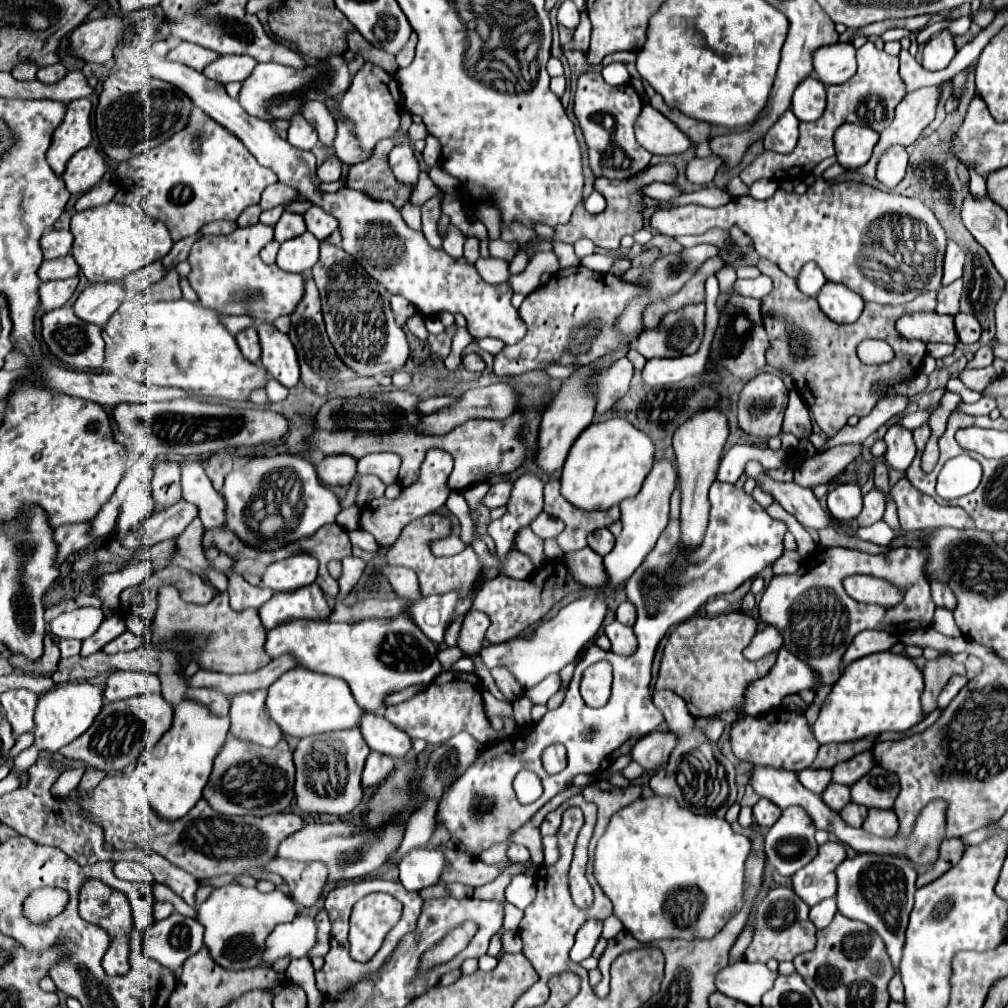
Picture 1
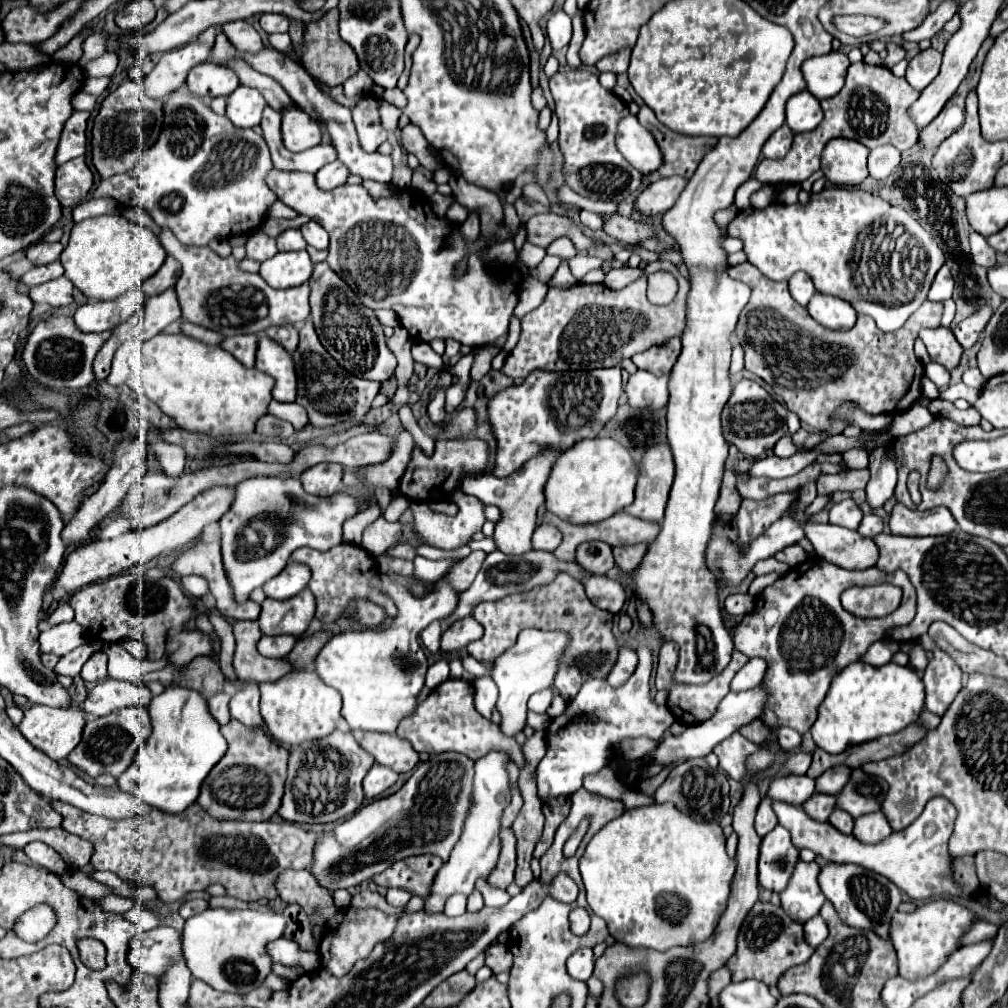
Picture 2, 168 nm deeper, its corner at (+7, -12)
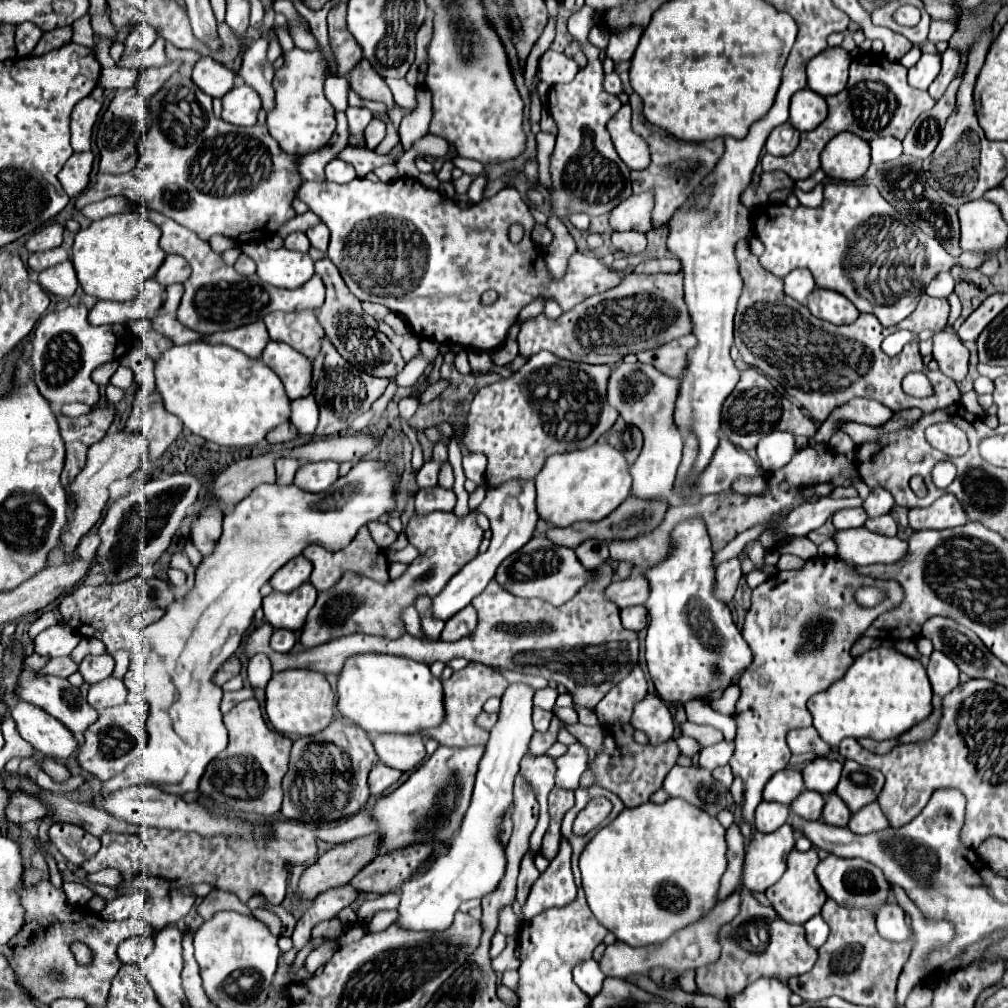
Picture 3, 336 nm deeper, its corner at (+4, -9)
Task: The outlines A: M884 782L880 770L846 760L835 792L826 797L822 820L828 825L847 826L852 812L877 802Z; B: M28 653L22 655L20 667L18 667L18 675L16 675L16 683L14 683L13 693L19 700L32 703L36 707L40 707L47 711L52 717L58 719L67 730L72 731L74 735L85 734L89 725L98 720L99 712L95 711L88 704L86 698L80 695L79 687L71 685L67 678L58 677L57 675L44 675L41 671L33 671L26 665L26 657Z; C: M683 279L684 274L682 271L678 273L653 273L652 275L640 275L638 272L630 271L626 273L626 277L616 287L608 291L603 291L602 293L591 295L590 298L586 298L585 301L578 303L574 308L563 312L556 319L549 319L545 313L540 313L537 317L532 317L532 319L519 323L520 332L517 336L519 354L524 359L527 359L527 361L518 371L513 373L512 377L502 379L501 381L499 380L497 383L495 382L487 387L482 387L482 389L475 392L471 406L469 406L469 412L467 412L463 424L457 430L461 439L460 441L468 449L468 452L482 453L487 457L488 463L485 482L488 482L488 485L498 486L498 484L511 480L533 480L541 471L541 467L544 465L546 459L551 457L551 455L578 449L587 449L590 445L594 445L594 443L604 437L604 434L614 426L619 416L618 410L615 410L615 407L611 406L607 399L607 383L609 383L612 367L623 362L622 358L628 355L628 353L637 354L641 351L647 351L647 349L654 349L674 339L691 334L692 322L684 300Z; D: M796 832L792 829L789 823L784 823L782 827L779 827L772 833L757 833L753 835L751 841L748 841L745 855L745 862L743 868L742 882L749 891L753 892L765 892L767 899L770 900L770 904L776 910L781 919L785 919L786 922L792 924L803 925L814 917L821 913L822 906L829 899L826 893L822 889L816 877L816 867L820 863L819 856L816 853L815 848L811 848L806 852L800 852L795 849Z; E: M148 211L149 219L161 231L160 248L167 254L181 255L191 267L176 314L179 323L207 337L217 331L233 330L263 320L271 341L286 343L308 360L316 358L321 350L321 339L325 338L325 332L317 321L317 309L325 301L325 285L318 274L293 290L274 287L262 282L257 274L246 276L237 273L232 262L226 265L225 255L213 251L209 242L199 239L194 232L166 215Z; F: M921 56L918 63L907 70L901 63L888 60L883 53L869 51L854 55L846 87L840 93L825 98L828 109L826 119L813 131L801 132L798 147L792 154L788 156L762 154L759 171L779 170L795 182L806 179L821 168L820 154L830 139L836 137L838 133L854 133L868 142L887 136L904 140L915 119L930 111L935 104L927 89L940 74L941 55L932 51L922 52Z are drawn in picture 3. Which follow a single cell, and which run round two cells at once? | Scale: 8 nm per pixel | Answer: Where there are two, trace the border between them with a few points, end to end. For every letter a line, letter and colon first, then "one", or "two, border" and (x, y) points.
A: two, border (834, 793), (843, 802), (851, 812)
B: one
C: two, border (527, 359), (535, 352), (548, 350), (566, 360), (592, 364), (603, 363), (611, 367)
D: two, border (794, 849), (787, 855), (784, 872), (764, 891)
E: two, border (316, 310), (273, 311), (262, 319)
F: two, border (907, 70), (906, 79), (913, 86), (926, 90)

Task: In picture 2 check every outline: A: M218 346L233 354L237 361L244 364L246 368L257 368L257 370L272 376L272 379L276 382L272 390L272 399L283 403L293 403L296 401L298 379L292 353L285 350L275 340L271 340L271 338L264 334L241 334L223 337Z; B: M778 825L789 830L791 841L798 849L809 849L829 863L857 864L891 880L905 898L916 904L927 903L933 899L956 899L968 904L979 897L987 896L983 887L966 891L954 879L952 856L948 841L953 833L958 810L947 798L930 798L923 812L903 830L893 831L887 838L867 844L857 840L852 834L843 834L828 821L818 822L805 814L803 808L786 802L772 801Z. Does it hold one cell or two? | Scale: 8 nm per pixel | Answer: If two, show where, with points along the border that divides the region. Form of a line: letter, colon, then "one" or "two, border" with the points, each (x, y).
A: two, border (260, 335), (257, 341), (254, 367)
B: one

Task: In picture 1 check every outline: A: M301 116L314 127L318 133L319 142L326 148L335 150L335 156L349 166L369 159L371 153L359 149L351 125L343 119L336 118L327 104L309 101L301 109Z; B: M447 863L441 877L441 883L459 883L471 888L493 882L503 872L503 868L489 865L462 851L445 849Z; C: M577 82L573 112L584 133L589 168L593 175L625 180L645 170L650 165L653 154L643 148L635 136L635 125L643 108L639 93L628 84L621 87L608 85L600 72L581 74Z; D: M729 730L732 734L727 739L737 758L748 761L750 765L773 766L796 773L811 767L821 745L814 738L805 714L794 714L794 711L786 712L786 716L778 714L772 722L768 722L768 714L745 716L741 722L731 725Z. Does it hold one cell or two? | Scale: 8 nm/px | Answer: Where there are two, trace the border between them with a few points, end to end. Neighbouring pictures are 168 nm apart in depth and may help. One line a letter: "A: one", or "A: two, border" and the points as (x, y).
A: two, border (336, 118), (334, 120), (336, 139), (333, 142), (333, 146)
B: one
C: one
D: one

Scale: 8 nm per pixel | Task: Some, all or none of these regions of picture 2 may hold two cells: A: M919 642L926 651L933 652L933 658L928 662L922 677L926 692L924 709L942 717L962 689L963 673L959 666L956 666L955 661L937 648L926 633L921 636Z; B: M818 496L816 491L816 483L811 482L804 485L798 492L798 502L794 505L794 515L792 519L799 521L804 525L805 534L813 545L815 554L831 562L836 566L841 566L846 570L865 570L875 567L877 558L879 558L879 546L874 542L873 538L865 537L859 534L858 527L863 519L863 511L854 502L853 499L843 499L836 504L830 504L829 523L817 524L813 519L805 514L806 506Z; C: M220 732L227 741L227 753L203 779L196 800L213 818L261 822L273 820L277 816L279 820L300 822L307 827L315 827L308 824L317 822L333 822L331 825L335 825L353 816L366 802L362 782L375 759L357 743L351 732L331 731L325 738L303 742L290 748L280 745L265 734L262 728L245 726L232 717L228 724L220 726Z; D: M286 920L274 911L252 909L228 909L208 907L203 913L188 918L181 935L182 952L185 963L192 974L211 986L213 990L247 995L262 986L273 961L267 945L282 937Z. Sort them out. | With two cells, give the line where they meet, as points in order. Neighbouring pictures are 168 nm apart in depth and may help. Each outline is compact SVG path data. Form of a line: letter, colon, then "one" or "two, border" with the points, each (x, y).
A: one
B: two, border (829, 523), (843, 527), (857, 531)
C: two, border (289, 748), (283, 794), (280, 805), (275, 813), (276, 815)
D: one

